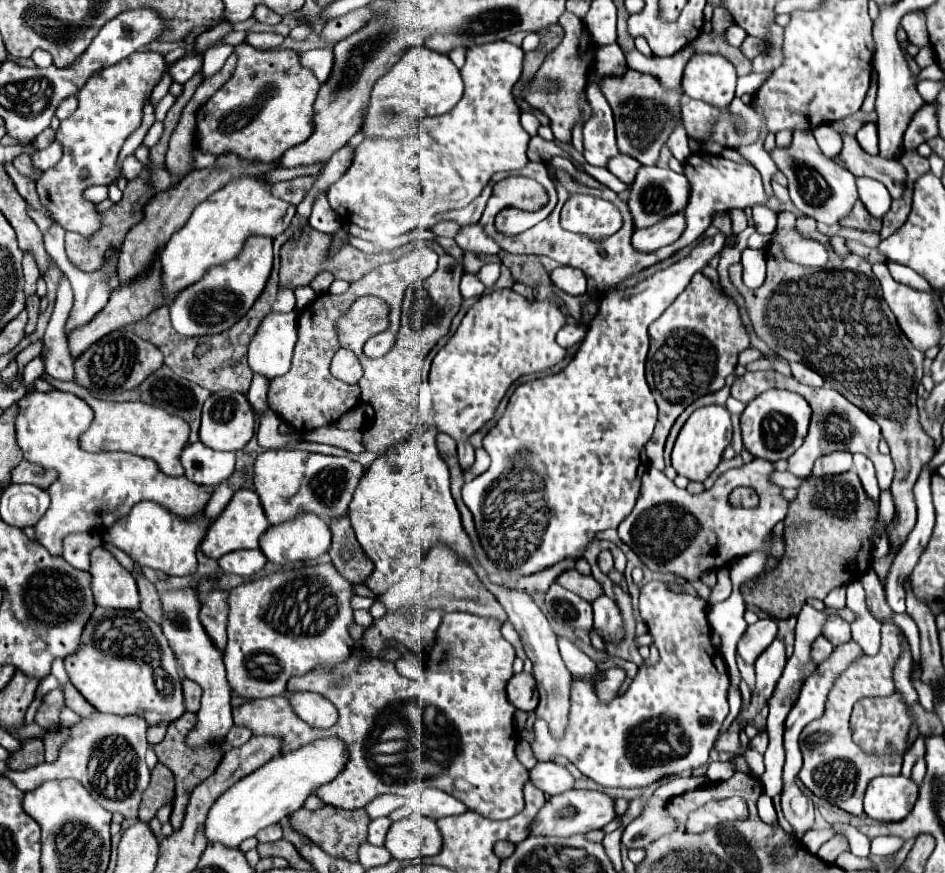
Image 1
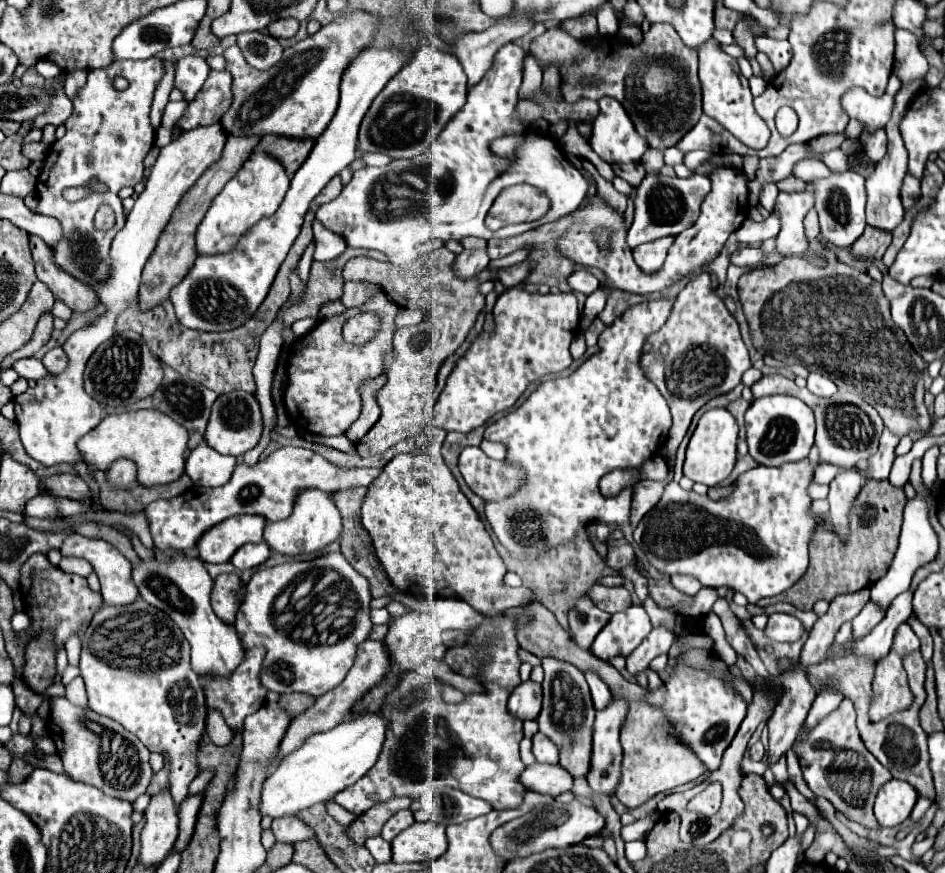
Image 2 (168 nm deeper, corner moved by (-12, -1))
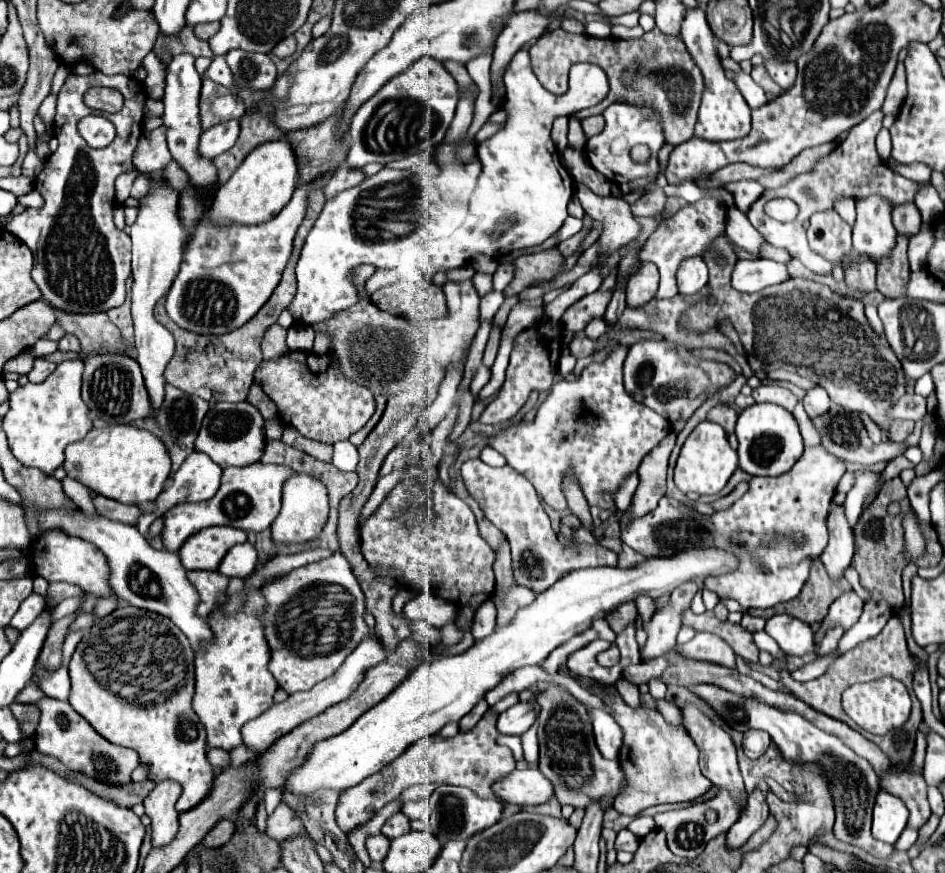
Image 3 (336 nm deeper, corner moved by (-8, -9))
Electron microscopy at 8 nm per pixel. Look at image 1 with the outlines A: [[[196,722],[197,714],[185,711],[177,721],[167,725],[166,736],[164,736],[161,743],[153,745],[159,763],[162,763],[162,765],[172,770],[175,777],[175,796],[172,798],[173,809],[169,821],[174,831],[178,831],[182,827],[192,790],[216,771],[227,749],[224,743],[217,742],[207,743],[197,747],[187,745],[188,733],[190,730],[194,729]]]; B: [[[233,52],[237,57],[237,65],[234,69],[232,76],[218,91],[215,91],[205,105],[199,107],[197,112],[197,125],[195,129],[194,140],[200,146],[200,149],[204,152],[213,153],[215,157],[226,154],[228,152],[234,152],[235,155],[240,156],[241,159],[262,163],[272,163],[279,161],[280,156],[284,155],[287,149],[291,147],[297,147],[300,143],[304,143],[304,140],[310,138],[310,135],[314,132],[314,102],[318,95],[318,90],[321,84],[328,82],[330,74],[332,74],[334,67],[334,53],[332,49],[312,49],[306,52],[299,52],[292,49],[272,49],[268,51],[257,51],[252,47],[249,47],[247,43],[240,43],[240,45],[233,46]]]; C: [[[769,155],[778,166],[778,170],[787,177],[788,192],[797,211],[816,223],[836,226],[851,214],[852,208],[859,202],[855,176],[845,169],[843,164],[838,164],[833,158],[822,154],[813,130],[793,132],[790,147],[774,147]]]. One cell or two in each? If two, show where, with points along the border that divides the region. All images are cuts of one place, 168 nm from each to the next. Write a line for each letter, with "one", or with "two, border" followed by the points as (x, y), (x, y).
A: one
B: two, border (301, 52), (300, 61), (313, 73), (320, 84)
C: one

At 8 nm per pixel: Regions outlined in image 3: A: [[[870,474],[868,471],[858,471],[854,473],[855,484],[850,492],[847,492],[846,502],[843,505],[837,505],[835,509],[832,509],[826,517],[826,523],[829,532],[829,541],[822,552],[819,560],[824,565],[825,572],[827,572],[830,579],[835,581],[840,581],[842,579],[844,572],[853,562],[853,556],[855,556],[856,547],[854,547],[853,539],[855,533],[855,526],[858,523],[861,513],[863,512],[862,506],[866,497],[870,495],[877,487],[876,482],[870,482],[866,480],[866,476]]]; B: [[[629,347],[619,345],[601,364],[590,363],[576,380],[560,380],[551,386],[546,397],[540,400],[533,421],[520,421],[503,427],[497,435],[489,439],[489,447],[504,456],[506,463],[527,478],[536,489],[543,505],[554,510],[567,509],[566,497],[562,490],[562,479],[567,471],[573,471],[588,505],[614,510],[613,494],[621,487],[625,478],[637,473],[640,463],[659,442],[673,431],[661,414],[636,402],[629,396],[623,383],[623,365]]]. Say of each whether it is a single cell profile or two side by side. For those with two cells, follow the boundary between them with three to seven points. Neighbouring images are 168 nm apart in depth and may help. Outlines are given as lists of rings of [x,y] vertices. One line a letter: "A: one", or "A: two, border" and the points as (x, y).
A: two, border (844, 506), (846, 521), (853, 533)
B: one

